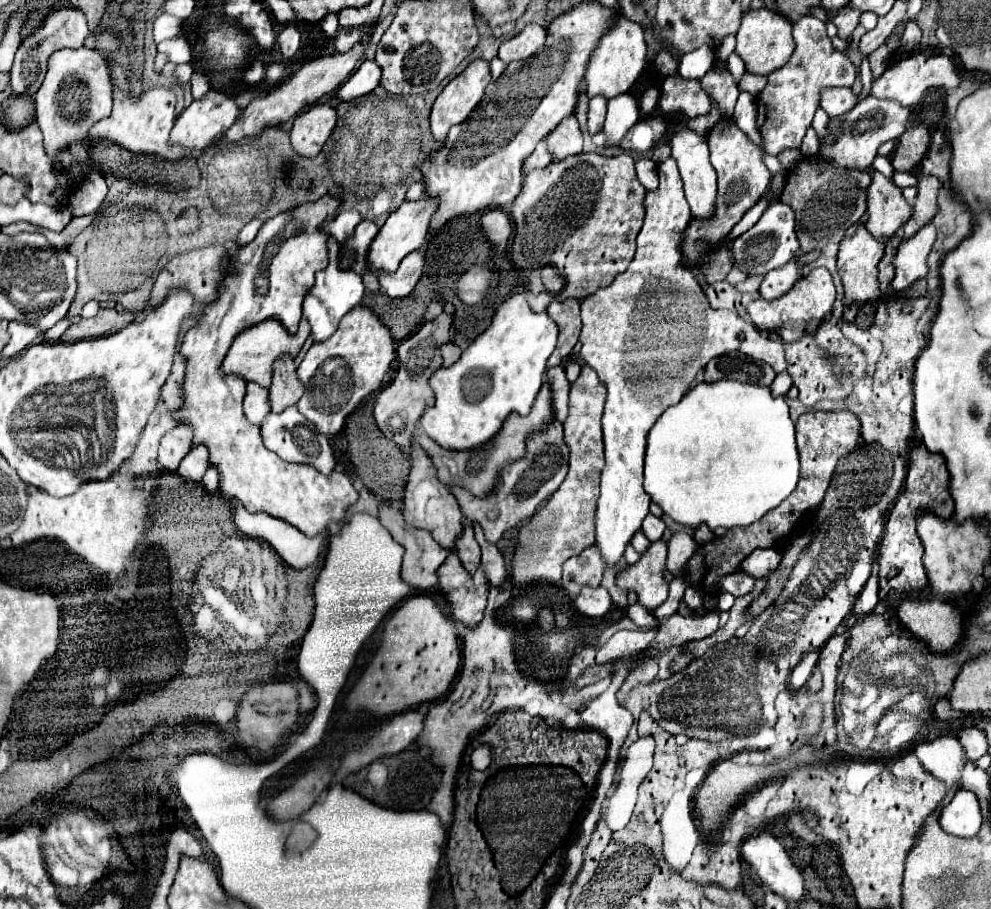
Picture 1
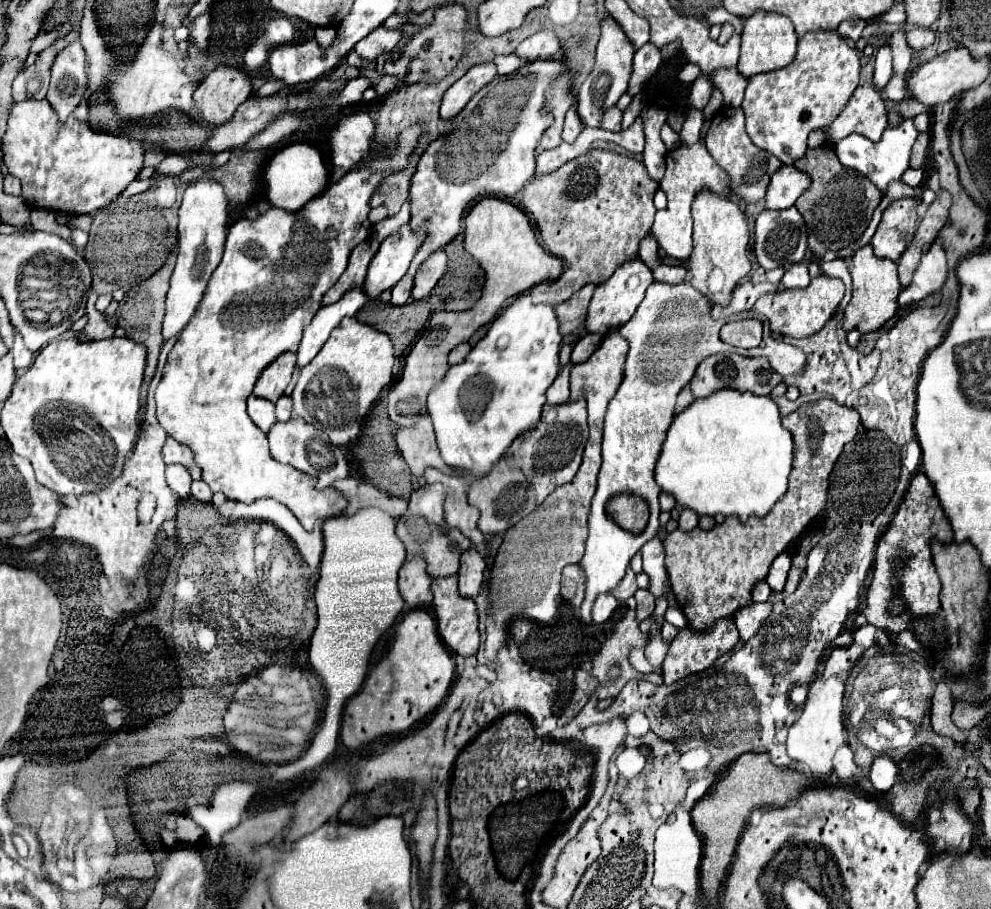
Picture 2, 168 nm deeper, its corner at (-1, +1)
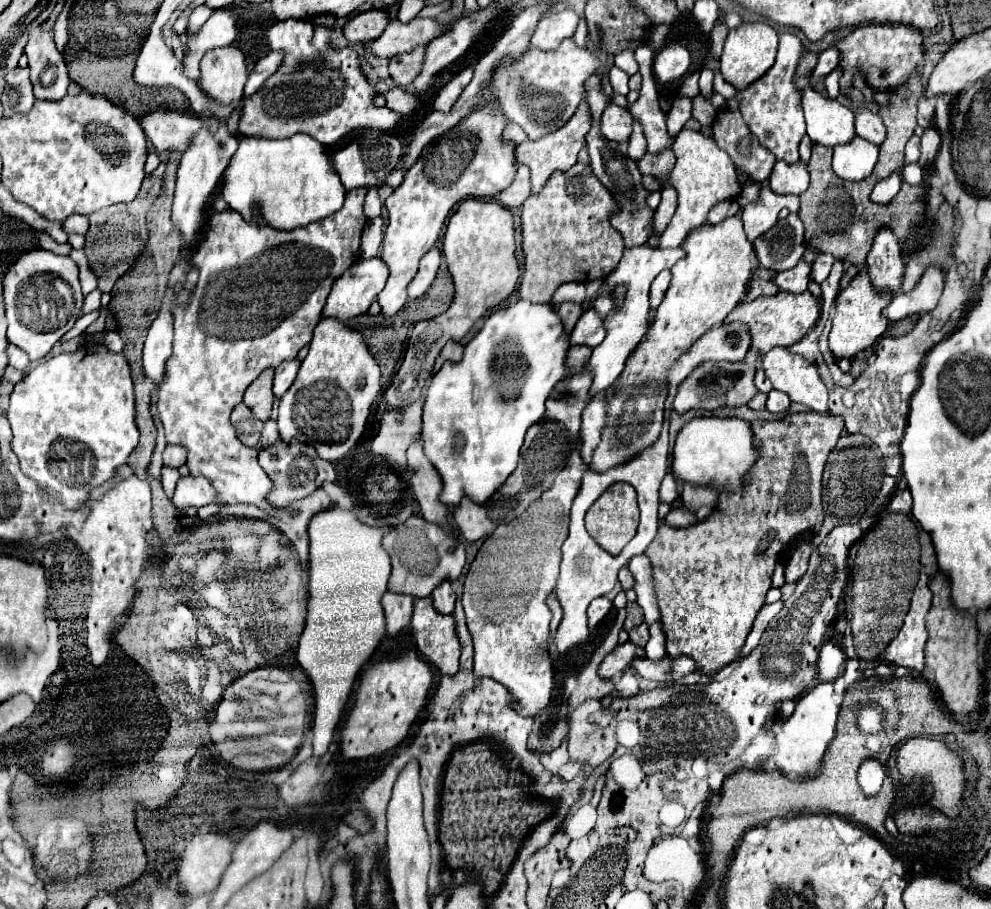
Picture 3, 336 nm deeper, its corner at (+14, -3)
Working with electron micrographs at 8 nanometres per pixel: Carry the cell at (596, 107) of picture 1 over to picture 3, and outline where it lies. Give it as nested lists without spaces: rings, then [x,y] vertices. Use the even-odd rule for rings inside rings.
[[[610,103],[602,113],[602,135],[610,141],[628,141],[630,133],[632,133],[630,111]]]

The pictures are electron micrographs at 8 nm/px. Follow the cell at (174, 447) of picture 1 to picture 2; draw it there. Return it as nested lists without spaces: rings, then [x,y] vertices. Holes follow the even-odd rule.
[[[169,437],[163,447],[163,459],[165,459],[165,463],[179,463],[179,465],[187,467],[193,479],[201,479],[201,469],[195,465],[193,453],[191,453],[191,449],[187,449],[187,445]]]

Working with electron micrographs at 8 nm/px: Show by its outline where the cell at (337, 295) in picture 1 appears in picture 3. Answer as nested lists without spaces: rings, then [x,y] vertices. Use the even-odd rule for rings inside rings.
[[[296,357],[286,359],[284,363],[280,363],[276,367],[276,373],[274,373],[274,395],[276,397],[282,397],[282,393],[288,391],[288,387],[292,385],[292,381],[298,373],[298,367],[300,367],[300,361]]]

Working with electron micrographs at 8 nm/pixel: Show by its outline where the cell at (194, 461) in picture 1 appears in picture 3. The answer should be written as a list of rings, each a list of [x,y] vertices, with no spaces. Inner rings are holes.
[[[162,467],[162,479],[160,479],[160,481],[162,481],[164,493],[166,493],[166,497],[168,497],[168,499],[172,499],[178,479],[180,479],[178,469],[172,469],[172,467]]]

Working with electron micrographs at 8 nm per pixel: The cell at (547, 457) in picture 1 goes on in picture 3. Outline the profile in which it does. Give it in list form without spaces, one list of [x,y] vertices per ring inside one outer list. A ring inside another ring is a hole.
[[[576,373],[574,377],[568,377],[566,381],[558,383],[556,389],[560,391],[560,399],[550,397],[546,401],[546,415],[532,425],[532,433],[528,433],[526,443],[522,447],[522,455],[518,461],[516,471],[504,481],[502,487],[486,501],[486,503],[474,503],[472,499],[464,497],[460,505],[454,507],[452,515],[454,521],[466,541],[478,541],[480,537],[488,537],[500,523],[510,523],[512,519],[520,517],[532,501],[536,501],[556,479],[556,475],[564,469],[568,463],[570,453],[576,449],[580,441],[580,417],[586,407],[588,399],[588,385],[592,377],[588,373]]]

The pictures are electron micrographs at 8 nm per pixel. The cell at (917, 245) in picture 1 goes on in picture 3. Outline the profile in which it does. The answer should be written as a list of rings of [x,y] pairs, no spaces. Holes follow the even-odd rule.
[[[930,265],[922,273],[920,281],[916,283],[916,287],[912,291],[894,295],[890,305],[884,309],[884,317],[888,321],[900,321],[914,313],[932,311],[942,295],[942,287],[944,287],[942,269],[938,269],[936,265]]]

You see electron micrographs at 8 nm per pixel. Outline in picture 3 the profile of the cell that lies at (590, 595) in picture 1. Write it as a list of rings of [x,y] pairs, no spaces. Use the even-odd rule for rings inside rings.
[[[598,597],[588,605],[588,625],[590,625],[590,629],[596,627],[604,619],[604,615],[610,611],[610,607],[612,607],[612,601],[608,601],[606,597]]]

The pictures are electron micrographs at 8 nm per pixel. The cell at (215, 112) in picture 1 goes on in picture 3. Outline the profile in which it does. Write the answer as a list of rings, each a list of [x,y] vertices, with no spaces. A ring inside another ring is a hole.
[[[234,45],[208,51],[200,63],[198,87],[218,105],[236,105],[244,99],[246,63]]]

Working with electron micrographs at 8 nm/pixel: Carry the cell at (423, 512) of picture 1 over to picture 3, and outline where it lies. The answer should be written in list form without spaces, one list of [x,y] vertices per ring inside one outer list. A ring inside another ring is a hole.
[[[412,515],[406,523],[394,527],[394,531],[388,531],[388,535],[384,535],[382,539],[382,547],[392,559],[388,589],[412,597],[428,597],[444,579],[458,579],[466,563],[464,545],[456,539],[448,539],[448,533],[444,529],[434,523],[426,523],[420,515]]]

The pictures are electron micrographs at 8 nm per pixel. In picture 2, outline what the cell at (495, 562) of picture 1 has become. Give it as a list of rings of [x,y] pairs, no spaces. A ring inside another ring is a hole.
[[[427,467],[423,475],[425,475],[427,483],[441,483],[447,489],[447,497],[445,497],[445,521],[447,521],[447,525],[459,529],[463,535],[467,535],[471,539],[471,543],[475,543],[475,547],[481,555],[487,555],[485,537],[477,527],[479,509],[475,509],[467,503],[469,481],[459,477],[459,475],[445,475],[433,467]]]

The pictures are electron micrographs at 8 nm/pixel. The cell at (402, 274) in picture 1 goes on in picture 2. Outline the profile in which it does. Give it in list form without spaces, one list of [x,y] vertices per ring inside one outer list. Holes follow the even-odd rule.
[[[443,249],[435,251],[417,271],[415,285],[411,291],[411,299],[419,301],[431,293],[431,289],[439,283],[439,279],[447,273],[447,255]]]

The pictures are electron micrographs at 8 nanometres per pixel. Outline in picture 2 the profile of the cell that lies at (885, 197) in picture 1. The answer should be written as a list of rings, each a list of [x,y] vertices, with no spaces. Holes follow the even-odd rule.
[[[907,197],[893,201],[883,211],[883,219],[871,239],[877,257],[899,261],[917,229],[917,203],[915,197]]]

